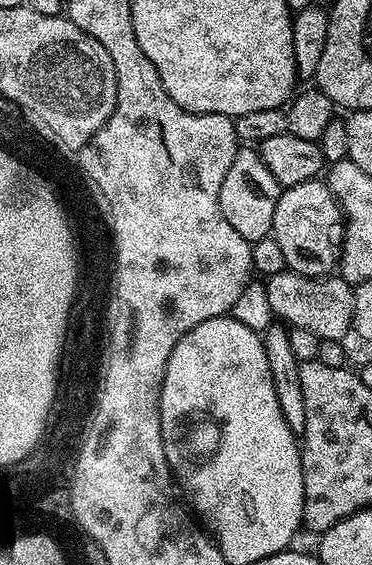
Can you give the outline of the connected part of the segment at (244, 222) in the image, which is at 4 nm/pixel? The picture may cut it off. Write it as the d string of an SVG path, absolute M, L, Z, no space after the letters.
M252 146L237 147L234 162L230 162L230 170L226 170L226 178L222 178L222 190L220 191L220 209L249 242L261 240L272 234L272 223L274 222L274 206L278 206L278 198L281 194L280 183L266 170L266 162L262 162L259 151Z

